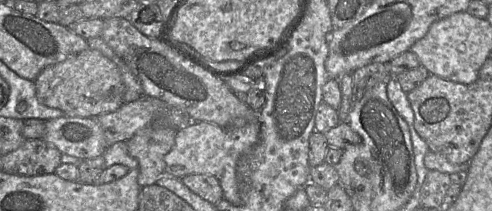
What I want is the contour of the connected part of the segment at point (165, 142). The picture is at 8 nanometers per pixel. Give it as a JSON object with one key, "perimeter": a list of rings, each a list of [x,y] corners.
{"perimeter":[[[149,126],[127,141],[129,154],[139,162],[137,182],[141,187],[153,185],[166,169],[165,155],[175,144],[176,129]]]}

